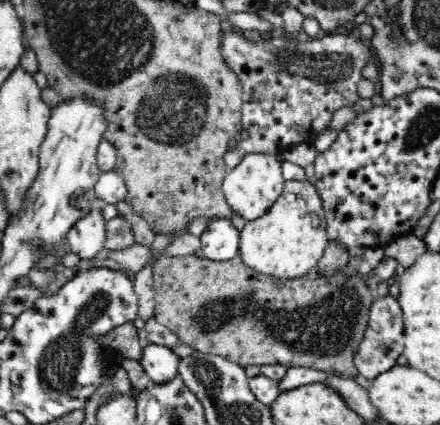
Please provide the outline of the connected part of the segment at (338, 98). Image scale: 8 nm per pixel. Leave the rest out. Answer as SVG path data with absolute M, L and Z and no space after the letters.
M228 28L222 30L220 53L227 66L238 76L243 89L243 104L240 107L243 129L248 131L248 139L241 140L229 147L224 157L226 170L232 170L248 153L281 154L291 145L306 143L312 145L314 138L329 128L333 112L343 106L350 107L359 99L359 82L363 80L361 70L375 60L369 44L348 35L347 30L335 33L322 33L318 38L294 37L284 35L283 31L273 33L268 39L252 41L244 35Z

